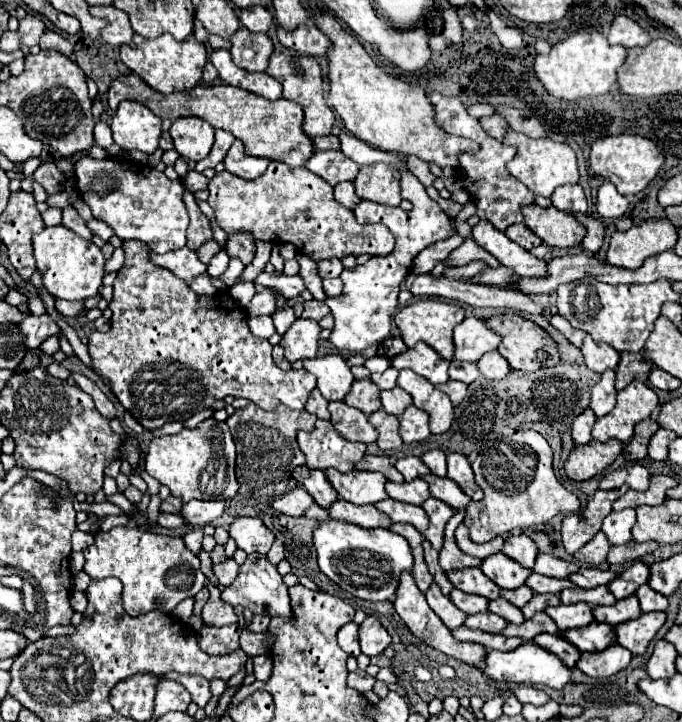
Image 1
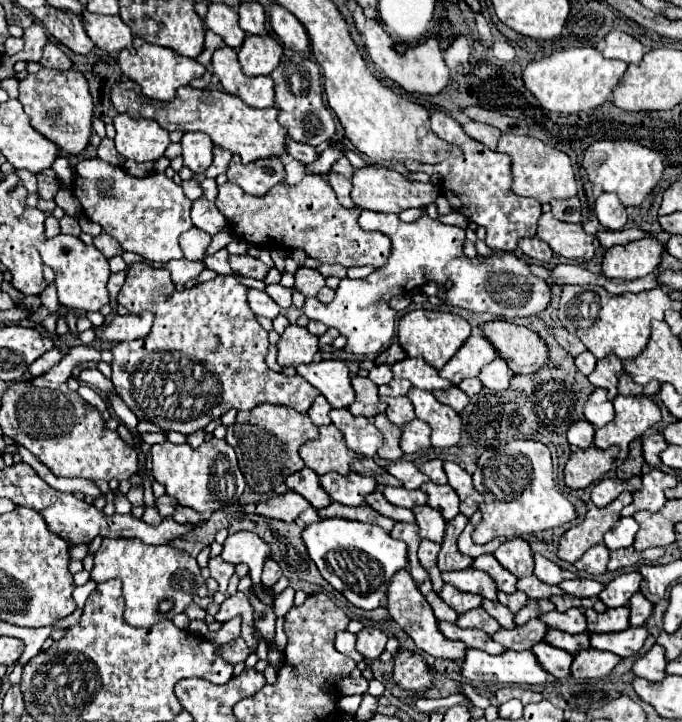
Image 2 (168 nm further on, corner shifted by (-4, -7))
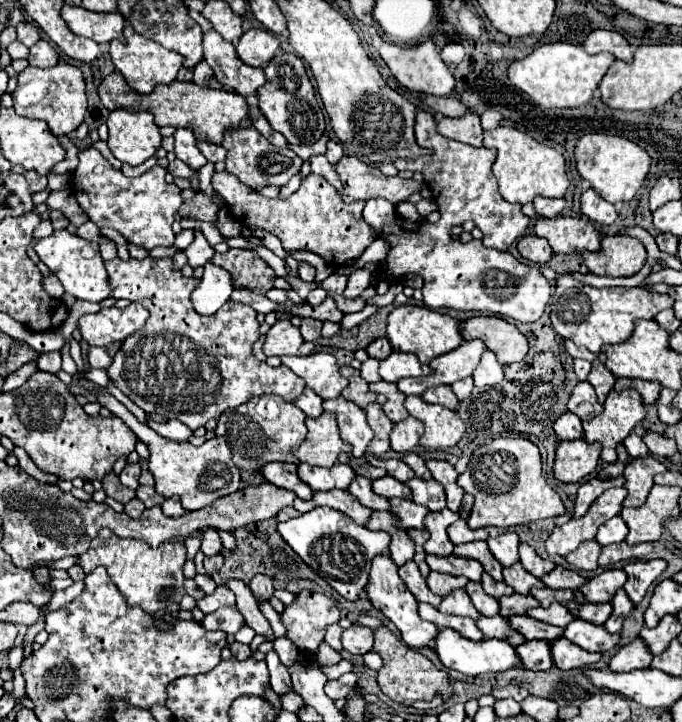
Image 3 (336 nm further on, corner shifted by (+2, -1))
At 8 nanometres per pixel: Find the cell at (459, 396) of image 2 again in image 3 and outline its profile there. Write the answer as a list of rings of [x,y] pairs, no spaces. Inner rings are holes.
[[[438,385],[438,387],[430,387],[430,391],[422,393],[422,399],[428,403],[438,403],[444,405],[448,409],[456,409],[458,405],[458,397],[454,395],[450,385]]]

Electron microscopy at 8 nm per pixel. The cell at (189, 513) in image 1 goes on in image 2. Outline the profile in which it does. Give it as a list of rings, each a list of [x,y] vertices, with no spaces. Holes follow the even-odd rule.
[[[178,505],[176,507],[176,511],[174,511],[174,521],[176,523],[198,523],[198,521],[202,521],[202,515],[200,513],[196,513],[196,511],[192,511],[192,509],[188,509],[188,507],[182,507],[182,505]]]

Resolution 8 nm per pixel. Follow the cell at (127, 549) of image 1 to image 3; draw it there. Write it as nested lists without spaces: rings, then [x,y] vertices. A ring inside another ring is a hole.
[[[100,529],[96,539],[90,543],[90,549],[80,555],[78,565],[90,573],[96,567],[104,565],[108,575],[112,577],[114,585],[126,599],[130,607],[140,607],[146,613],[156,613],[172,603],[178,603],[184,597],[184,567],[186,561],[186,547],[182,541],[166,541],[158,547],[150,547],[138,539],[120,539],[110,529]]]

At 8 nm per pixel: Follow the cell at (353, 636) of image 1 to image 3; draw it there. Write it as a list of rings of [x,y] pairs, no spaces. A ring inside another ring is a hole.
[[[336,623],[336,625],[330,625],[328,629],[326,629],[326,637],[324,637],[324,641],[332,647],[332,649],[336,649],[336,651],[342,651],[342,643],[340,643],[340,635],[342,635],[342,627]]]

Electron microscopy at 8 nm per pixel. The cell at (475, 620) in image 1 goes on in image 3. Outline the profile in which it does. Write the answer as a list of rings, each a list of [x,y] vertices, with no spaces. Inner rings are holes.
[[[456,589],[456,591],[452,591],[450,595],[446,595],[438,609],[440,609],[442,613],[448,613],[448,615],[462,615],[462,617],[470,617],[470,619],[474,619],[474,621],[480,619],[478,609],[470,603],[470,597],[466,595],[464,589]]]

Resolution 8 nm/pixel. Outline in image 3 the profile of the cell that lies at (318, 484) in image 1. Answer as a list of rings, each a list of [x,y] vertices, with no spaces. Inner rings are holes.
[[[266,463],[262,467],[262,475],[268,483],[294,491],[300,499],[310,499],[314,495],[314,491],[310,491],[310,487],[298,479],[298,467],[294,463]]]

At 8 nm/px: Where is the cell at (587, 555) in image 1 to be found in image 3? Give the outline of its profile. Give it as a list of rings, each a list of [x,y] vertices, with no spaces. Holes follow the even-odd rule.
[[[594,539],[584,541],[584,543],[580,543],[580,547],[578,547],[576,551],[572,551],[572,553],[566,557],[566,561],[568,561],[574,569],[586,569],[586,571],[598,569],[600,549],[602,549],[602,547],[600,547]]]

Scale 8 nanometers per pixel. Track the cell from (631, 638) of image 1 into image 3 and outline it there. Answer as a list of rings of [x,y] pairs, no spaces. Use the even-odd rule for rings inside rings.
[[[574,619],[570,623],[570,627],[564,629],[564,637],[574,641],[576,645],[580,645],[586,651],[600,651],[600,653],[610,651],[620,643],[620,633],[610,635],[610,633],[606,633],[604,627],[586,623],[582,619]]]

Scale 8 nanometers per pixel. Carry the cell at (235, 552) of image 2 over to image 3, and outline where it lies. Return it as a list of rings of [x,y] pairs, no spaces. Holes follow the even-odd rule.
[[[206,529],[204,537],[202,537],[202,553],[206,557],[212,557],[212,555],[218,555],[220,551],[222,551],[220,535],[214,529]]]

